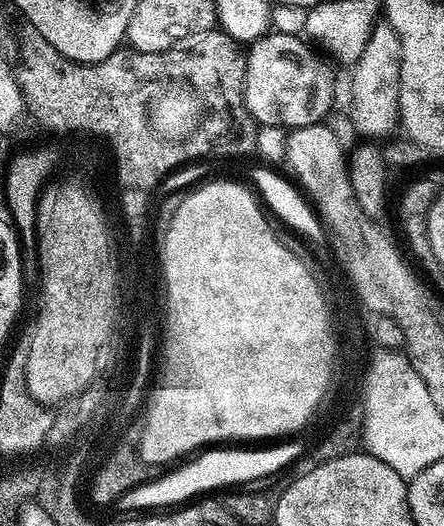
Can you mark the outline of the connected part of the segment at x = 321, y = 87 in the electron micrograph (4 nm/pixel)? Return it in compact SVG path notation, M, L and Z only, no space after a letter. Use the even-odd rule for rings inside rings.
M268 31L246 50L245 103L260 126L280 125L284 131L318 125L335 101L335 77L302 36Z

